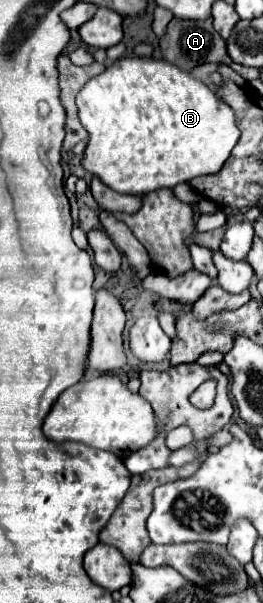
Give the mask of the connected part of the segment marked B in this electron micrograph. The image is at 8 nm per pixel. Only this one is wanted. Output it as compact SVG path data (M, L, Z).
M121 57L101 75L93 77L77 95L79 121L89 133L83 167L119 193L147 195L151 191L185 183L199 175L217 173L239 141L233 109L205 83L177 65L155 57Z

